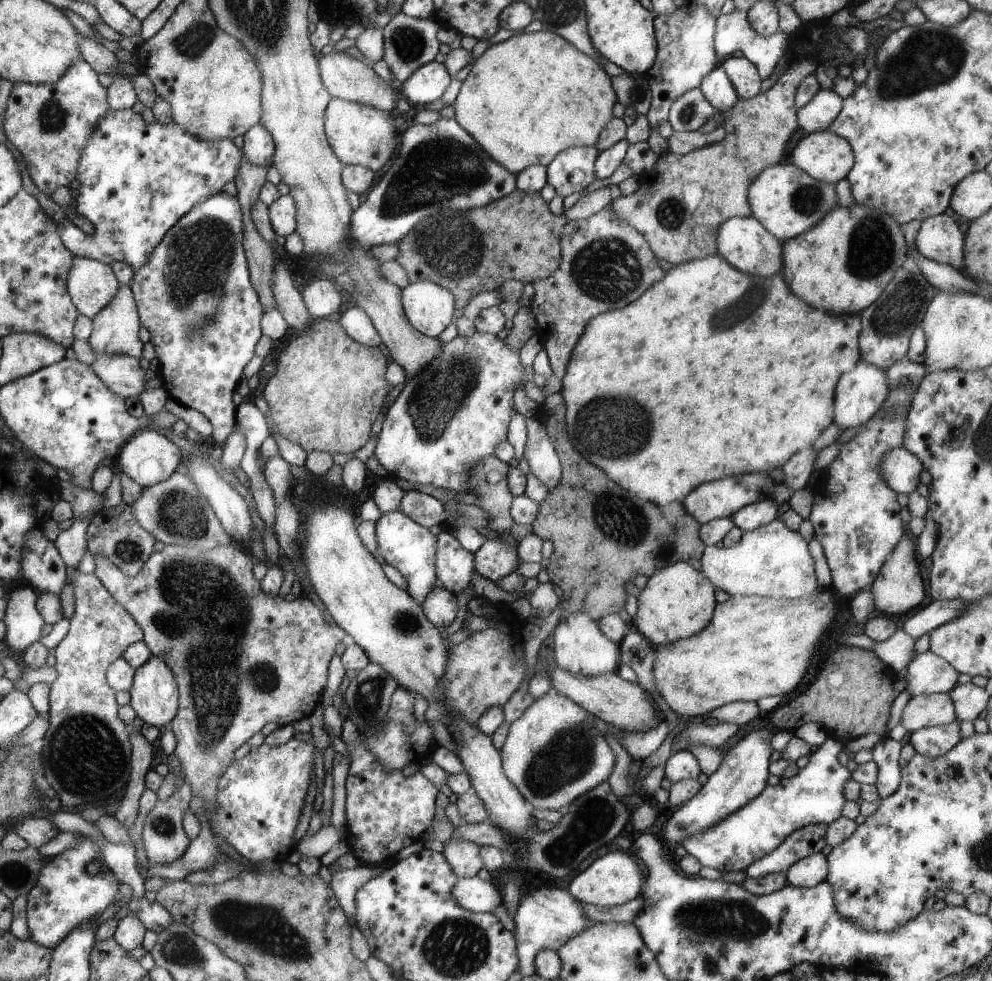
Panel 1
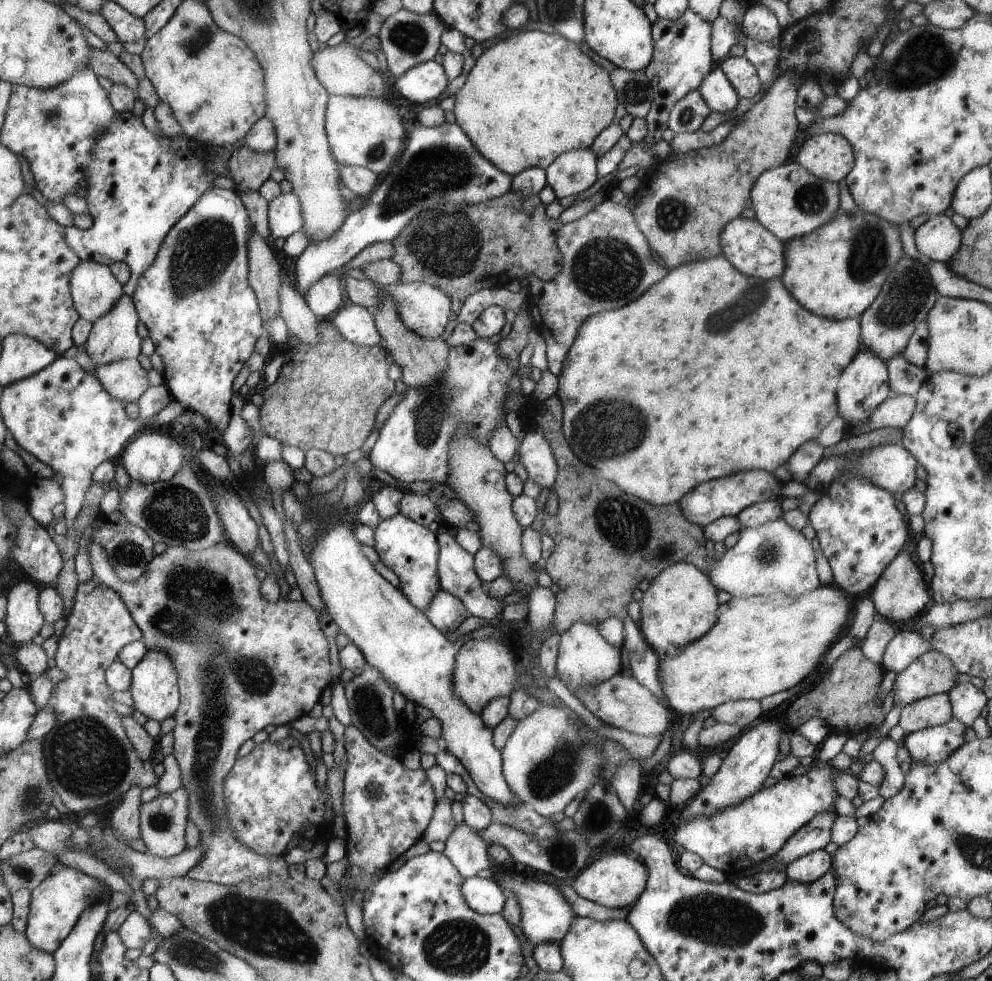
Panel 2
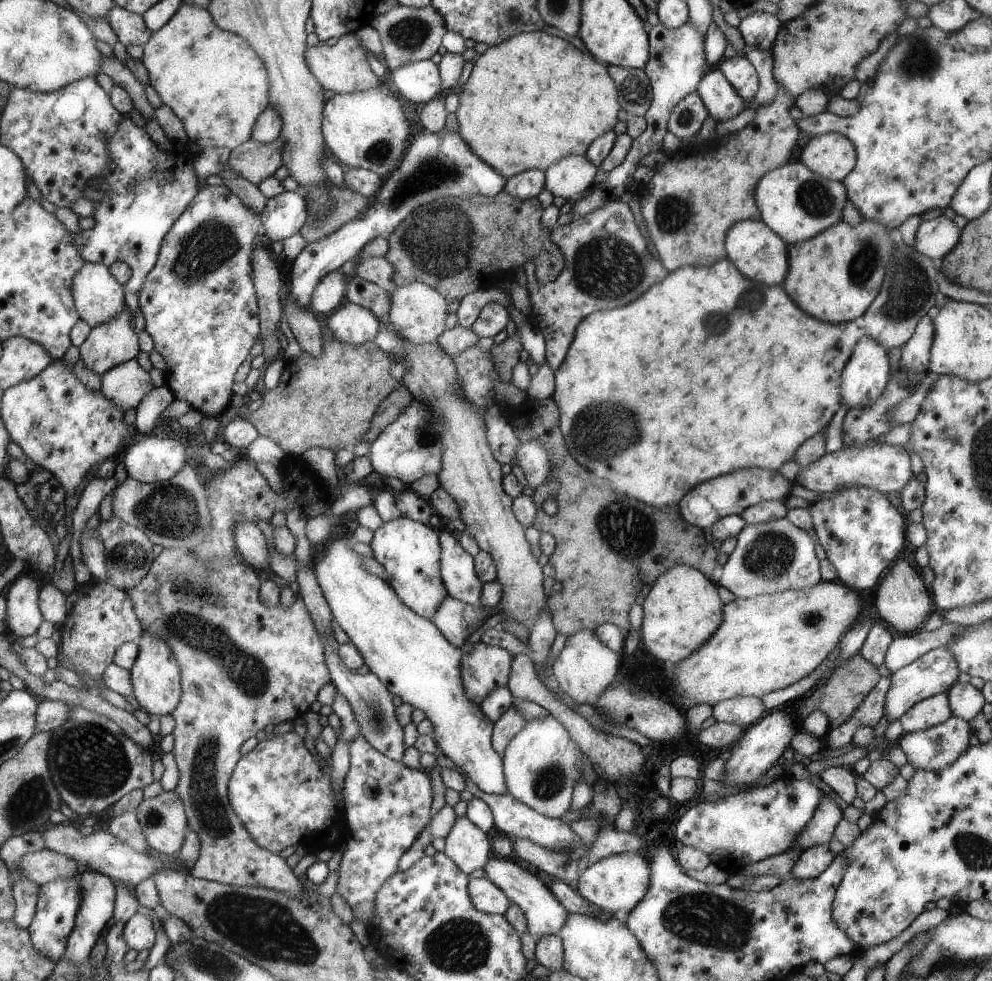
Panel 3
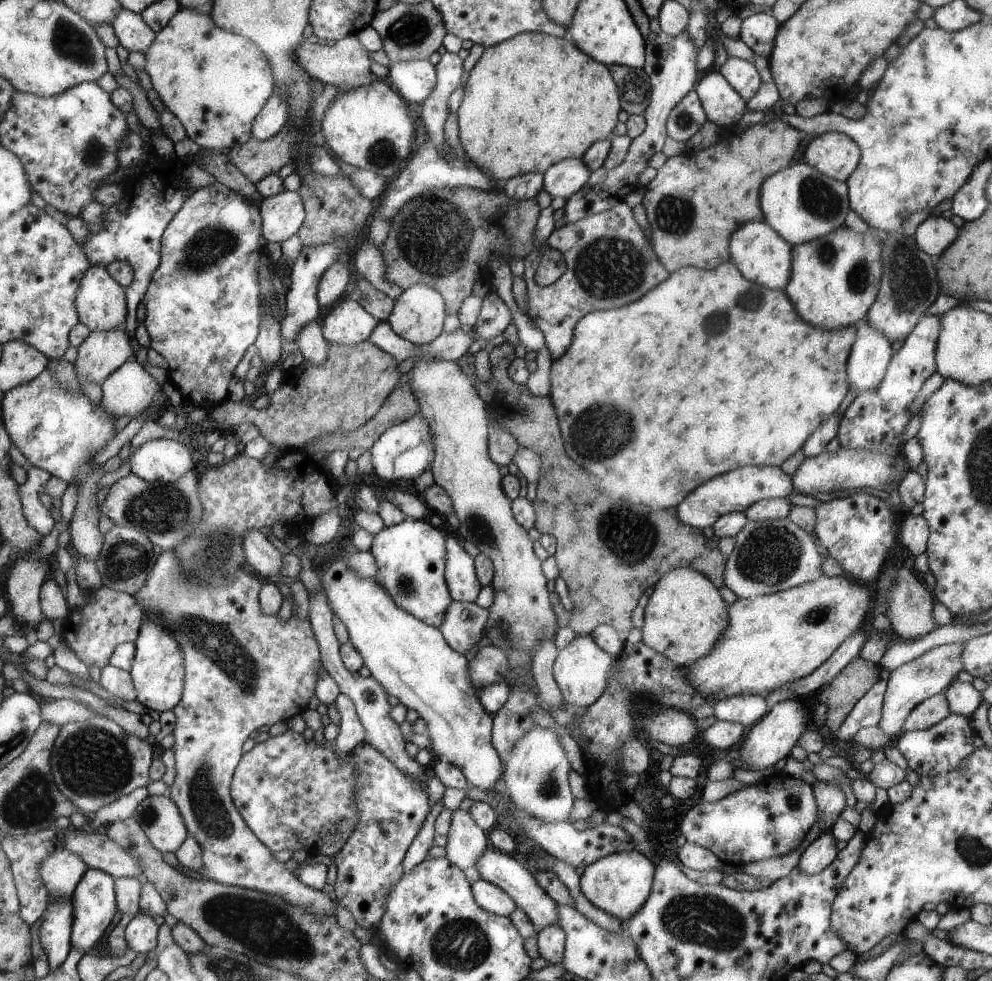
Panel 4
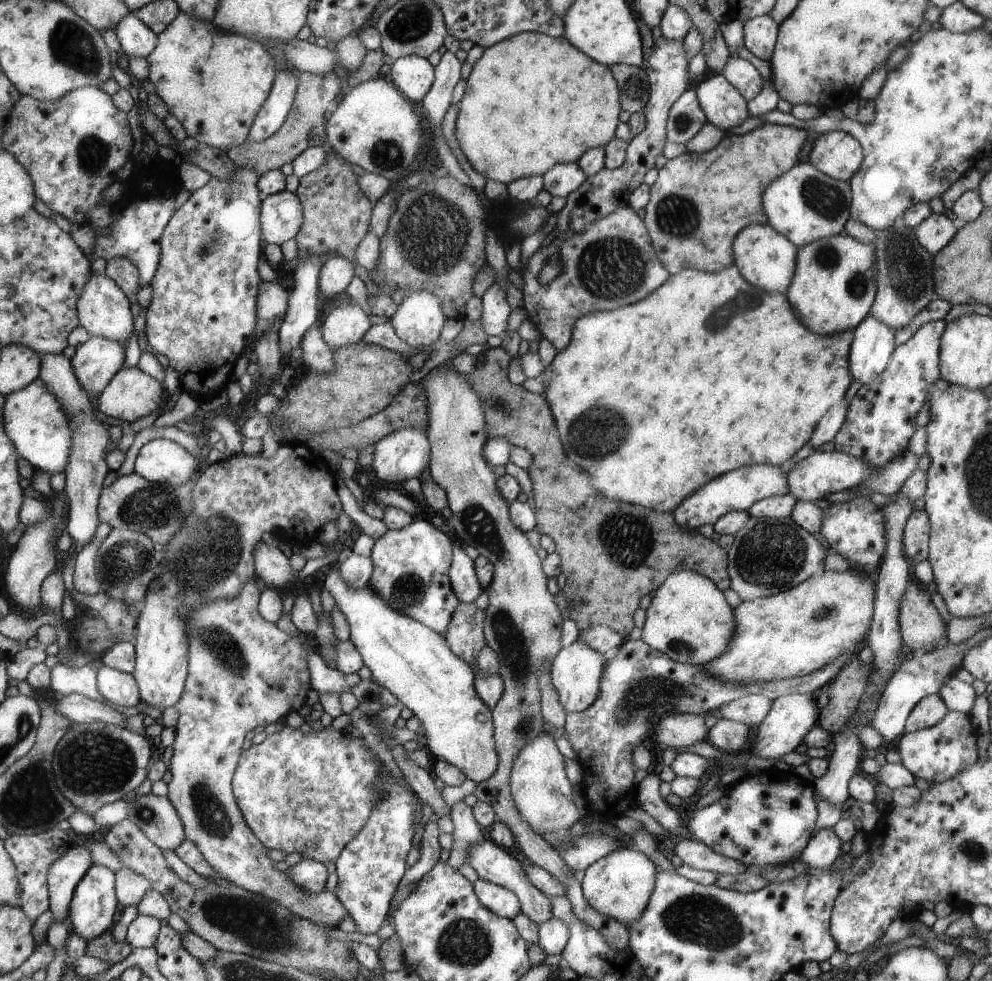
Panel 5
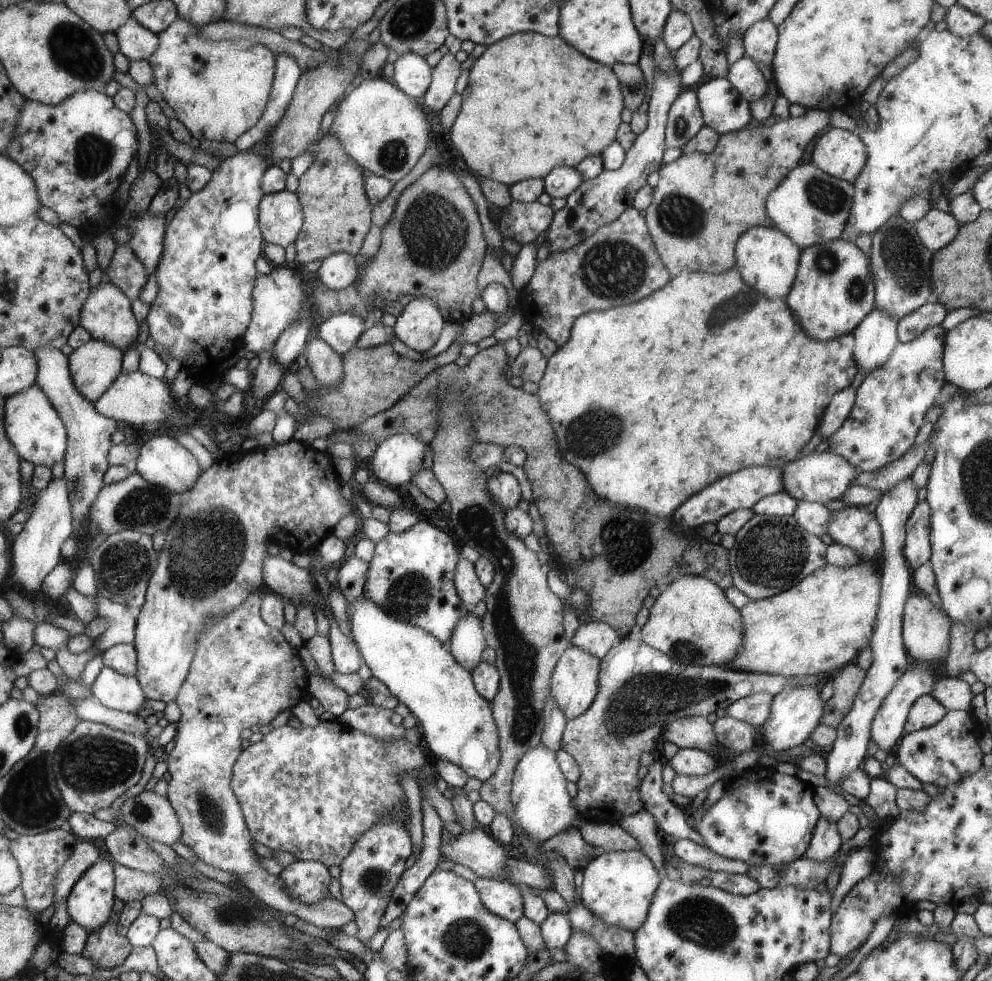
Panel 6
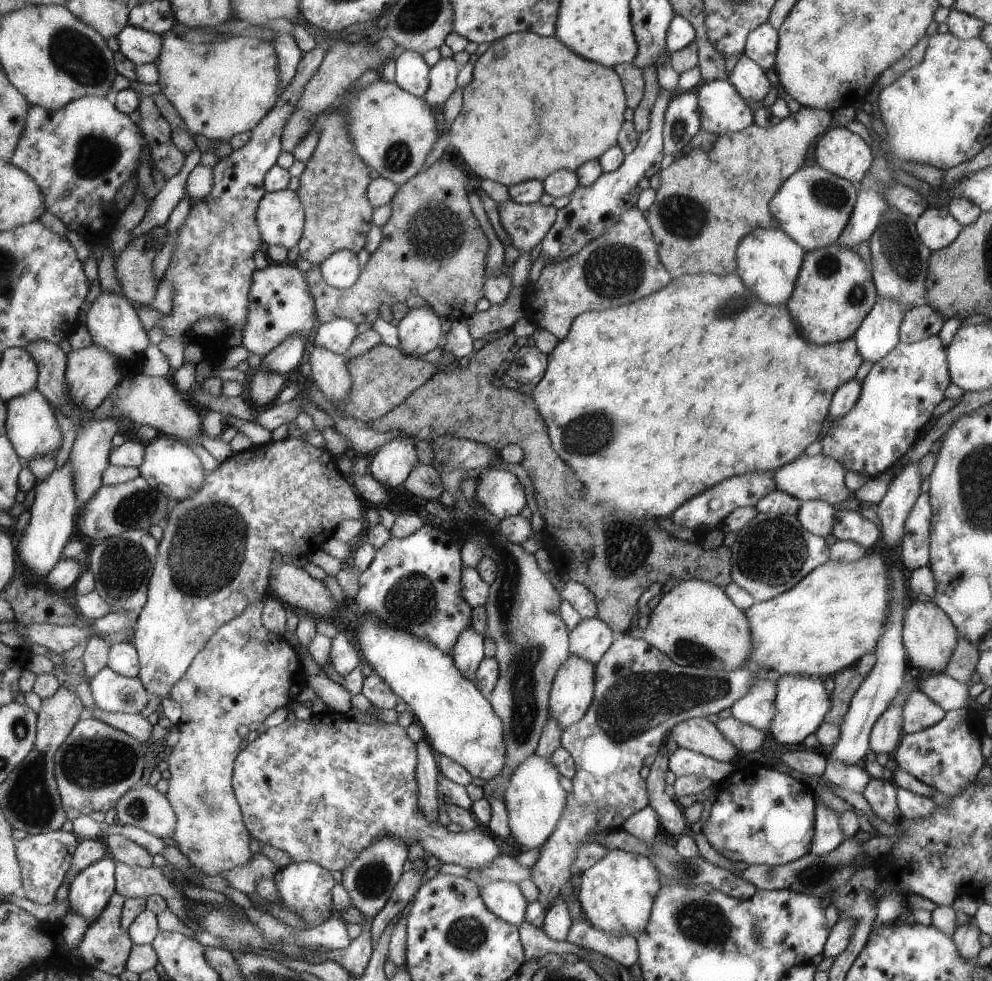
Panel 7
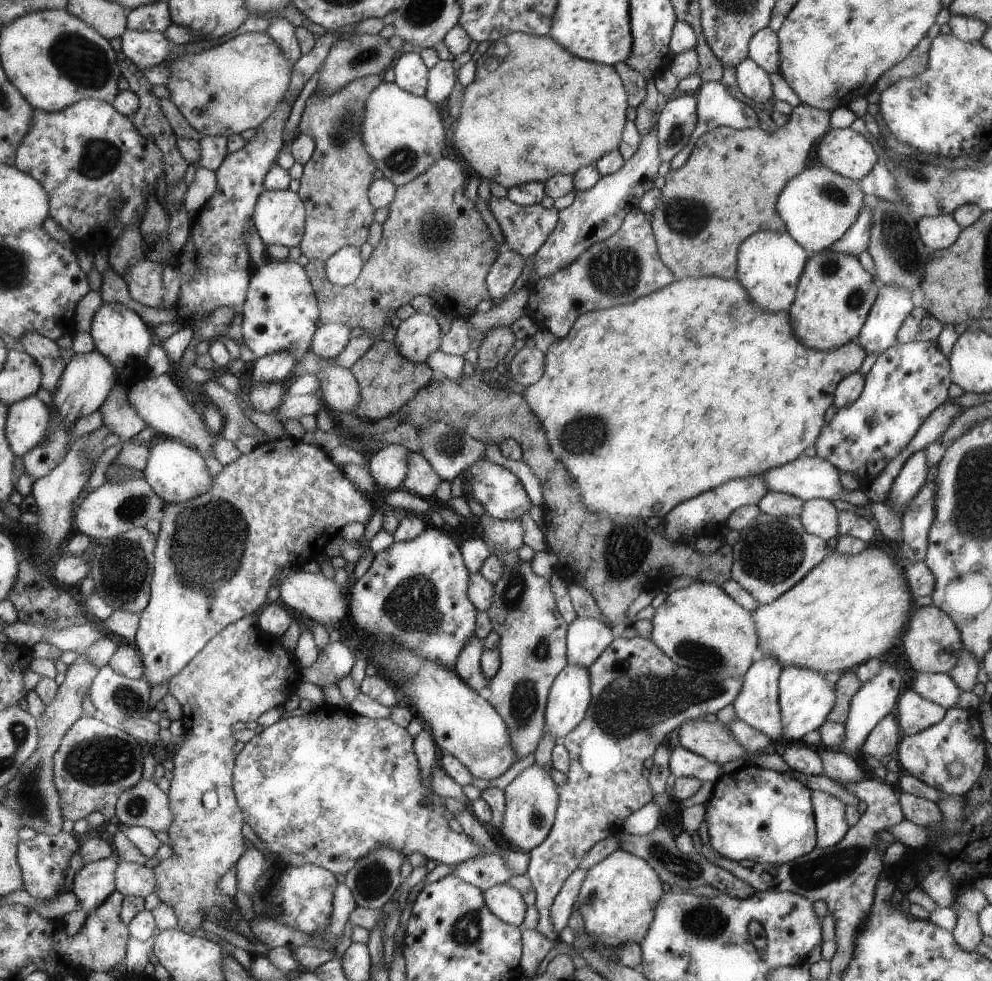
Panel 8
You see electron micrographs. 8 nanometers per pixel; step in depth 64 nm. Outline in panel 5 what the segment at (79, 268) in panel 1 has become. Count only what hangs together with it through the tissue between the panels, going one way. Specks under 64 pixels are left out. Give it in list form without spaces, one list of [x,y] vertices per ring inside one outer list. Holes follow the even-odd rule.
[[[97,265],[95,269],[96,274],[93,272],[90,283],[79,301],[82,325],[86,326],[93,336],[103,335],[126,343],[130,332],[135,332],[129,296],[116,280],[104,273],[103,266]]]

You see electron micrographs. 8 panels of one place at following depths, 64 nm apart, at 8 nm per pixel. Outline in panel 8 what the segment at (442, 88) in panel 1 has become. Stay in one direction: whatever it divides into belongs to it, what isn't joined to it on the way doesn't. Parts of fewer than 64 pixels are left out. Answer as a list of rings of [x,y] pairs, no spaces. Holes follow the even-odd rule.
[[[420,53],[399,54],[394,61],[395,84],[408,93],[423,97],[428,91],[428,68]]]

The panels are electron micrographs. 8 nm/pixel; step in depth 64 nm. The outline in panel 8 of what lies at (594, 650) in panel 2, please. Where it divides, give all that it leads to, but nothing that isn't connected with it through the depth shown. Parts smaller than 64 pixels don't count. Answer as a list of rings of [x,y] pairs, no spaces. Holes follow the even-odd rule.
[[[568,663],[549,693],[546,729],[561,740],[585,719],[592,702],[591,672],[584,665]]]

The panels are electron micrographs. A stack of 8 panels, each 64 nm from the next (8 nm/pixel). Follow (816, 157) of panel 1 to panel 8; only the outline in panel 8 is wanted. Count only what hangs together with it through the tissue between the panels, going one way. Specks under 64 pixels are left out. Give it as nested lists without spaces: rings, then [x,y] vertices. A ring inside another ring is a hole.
[[[850,127],[826,132],[818,157],[825,168],[854,182],[869,175],[879,159],[866,137]]]

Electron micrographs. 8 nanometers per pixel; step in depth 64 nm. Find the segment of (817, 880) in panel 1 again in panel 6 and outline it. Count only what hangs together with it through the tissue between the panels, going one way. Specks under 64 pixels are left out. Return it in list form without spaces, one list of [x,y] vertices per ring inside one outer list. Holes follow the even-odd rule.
[[[822,817],[816,824],[810,845],[803,856],[816,863],[830,861],[838,852],[842,852],[842,840],[836,822]]]

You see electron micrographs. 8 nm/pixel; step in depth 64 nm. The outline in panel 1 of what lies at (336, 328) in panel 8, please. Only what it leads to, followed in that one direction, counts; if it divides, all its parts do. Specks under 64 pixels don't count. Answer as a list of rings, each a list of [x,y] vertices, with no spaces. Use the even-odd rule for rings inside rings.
[[[352,306],[342,314],[338,322],[342,324],[342,328],[346,330],[348,336],[366,345],[367,347],[378,347],[382,345],[381,333],[376,329],[370,316],[360,308],[360,306]]]

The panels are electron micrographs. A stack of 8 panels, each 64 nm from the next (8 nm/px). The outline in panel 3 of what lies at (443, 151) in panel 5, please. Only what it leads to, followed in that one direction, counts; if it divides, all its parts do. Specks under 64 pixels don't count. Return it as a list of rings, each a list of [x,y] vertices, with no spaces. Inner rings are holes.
[[[447,52],[441,59],[442,88],[440,88],[440,92],[438,92],[436,97],[424,104],[419,115],[420,124],[432,134],[444,130],[446,117],[449,115],[446,111],[446,106],[444,106],[444,101],[446,100],[444,91],[456,88],[464,64],[466,64],[464,56],[458,53]]]

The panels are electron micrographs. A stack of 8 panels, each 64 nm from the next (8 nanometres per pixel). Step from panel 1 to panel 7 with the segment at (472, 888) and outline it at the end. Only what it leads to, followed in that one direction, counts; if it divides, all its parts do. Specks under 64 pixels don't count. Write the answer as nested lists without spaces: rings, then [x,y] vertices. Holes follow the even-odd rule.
[[[495,881],[483,885],[481,896],[485,906],[495,915],[512,925],[525,922],[527,901],[522,895],[520,886],[505,881]]]

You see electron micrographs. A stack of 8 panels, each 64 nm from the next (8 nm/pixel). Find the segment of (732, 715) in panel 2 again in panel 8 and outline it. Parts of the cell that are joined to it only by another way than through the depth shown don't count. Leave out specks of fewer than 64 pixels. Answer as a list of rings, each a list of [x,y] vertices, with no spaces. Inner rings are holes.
[[[771,655],[758,656],[752,667],[745,673],[745,684],[741,694],[734,700],[734,710],[739,720],[755,727],[770,739],[782,739],[781,713],[779,710],[779,675],[781,667]]]

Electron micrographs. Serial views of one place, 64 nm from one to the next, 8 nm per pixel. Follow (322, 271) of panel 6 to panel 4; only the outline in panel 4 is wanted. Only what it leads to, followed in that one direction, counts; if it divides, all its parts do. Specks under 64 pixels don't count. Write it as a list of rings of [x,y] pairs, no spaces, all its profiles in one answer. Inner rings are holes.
[[[345,259],[336,260],[328,271],[322,275],[322,280],[319,283],[317,298],[319,306],[322,308],[330,308],[334,306],[344,294],[346,294],[346,286],[353,279],[350,274],[348,264]]]

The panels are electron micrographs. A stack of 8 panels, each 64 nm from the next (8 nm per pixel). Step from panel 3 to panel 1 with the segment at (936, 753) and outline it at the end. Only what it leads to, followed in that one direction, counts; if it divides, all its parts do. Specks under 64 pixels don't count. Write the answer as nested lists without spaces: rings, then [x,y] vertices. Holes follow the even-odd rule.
[[[958,721],[950,722],[946,725],[934,725],[924,727],[910,734],[910,745],[918,754],[936,758],[944,756],[950,752],[960,740],[960,730],[958,730]]]

